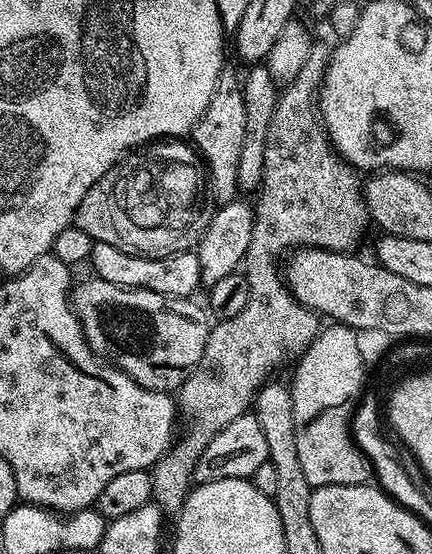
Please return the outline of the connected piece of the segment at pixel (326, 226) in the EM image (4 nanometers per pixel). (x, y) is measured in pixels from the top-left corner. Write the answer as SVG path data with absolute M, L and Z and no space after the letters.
M316 41L305 58L301 72L298 72L294 80L282 87L277 104L273 108L273 116L269 120L269 132L265 132L263 181L257 187L259 199L254 199L253 202L255 219L245 259L249 300L245 300L245 308L241 308L237 316L229 316L212 325L209 336L205 340L205 352L201 352L201 361L179 385L177 410L182 417L183 414L187 417L187 427L184 430L182 427L181 433L149 471L151 497L155 505L163 509L164 515L178 515L179 509L185 504L187 495L193 489L197 460L201 460L201 452L209 448L209 440L213 440L213 436L217 436L217 432L221 432L225 424L233 424L237 416L248 413L252 409L259 389L274 375L271 373L286 358L294 359L302 354L321 329L320 315L307 306L302 306L295 299L287 288L280 267L279 270L275 267L275 261L279 257L282 259L288 252L294 252L305 246L312 246L318 250L354 251L356 249L354 246L362 240L363 233L371 222L371 214L363 199L360 175L355 167L350 166L332 146L331 139L323 129L323 120L319 116L317 105L319 88L323 85L323 76L327 72L327 61L331 59L331 52L330 45L326 46L325 43Z

